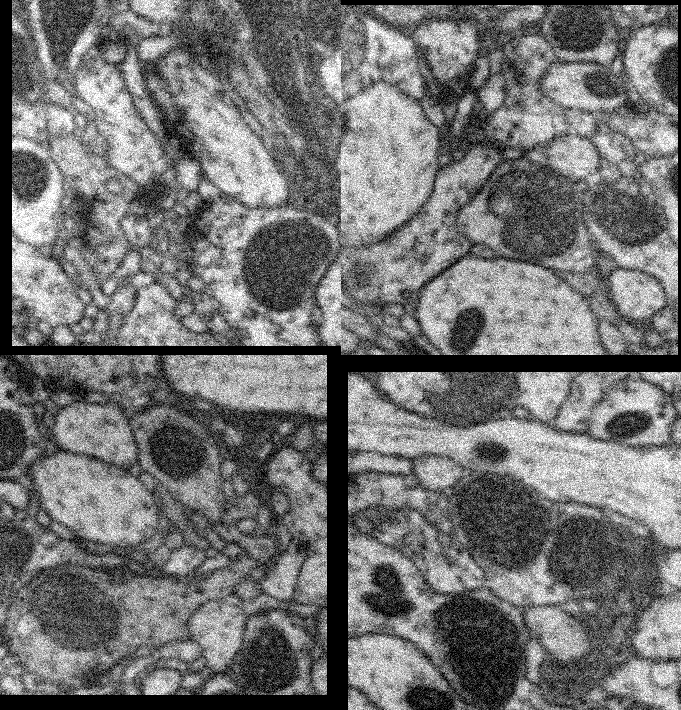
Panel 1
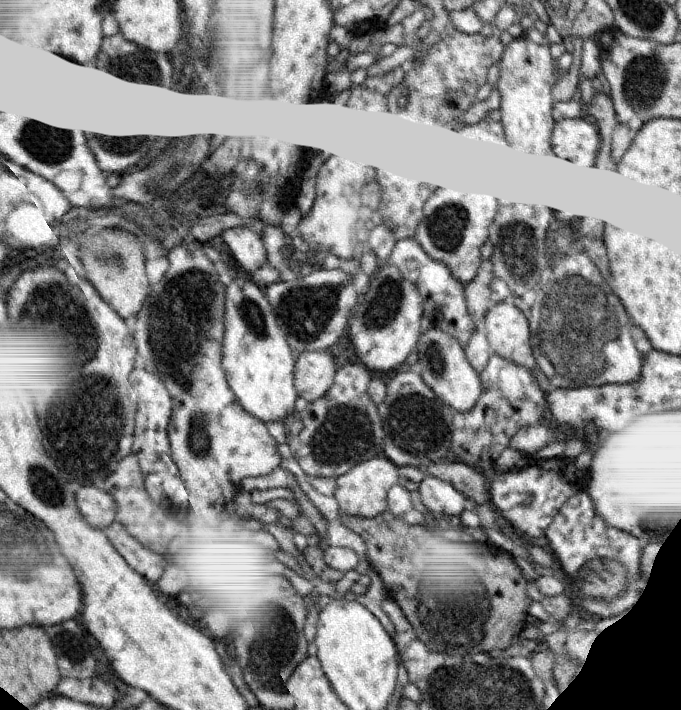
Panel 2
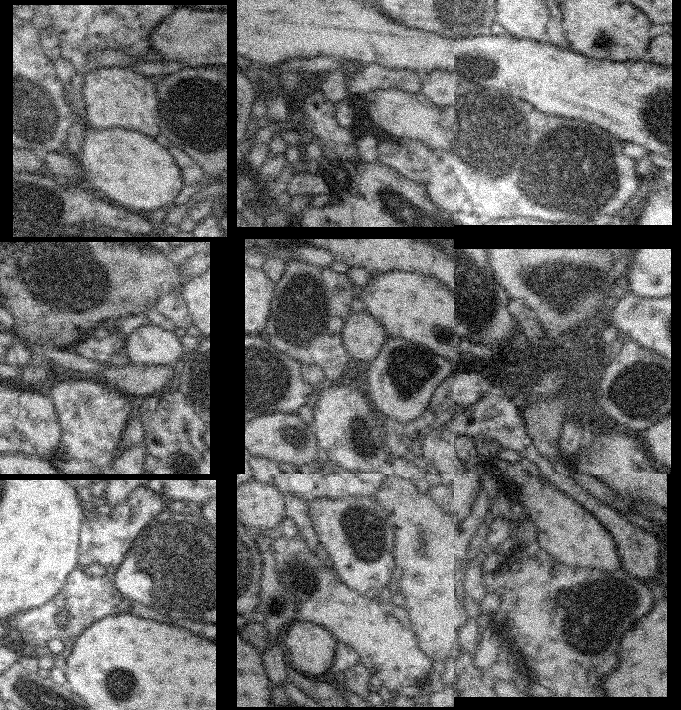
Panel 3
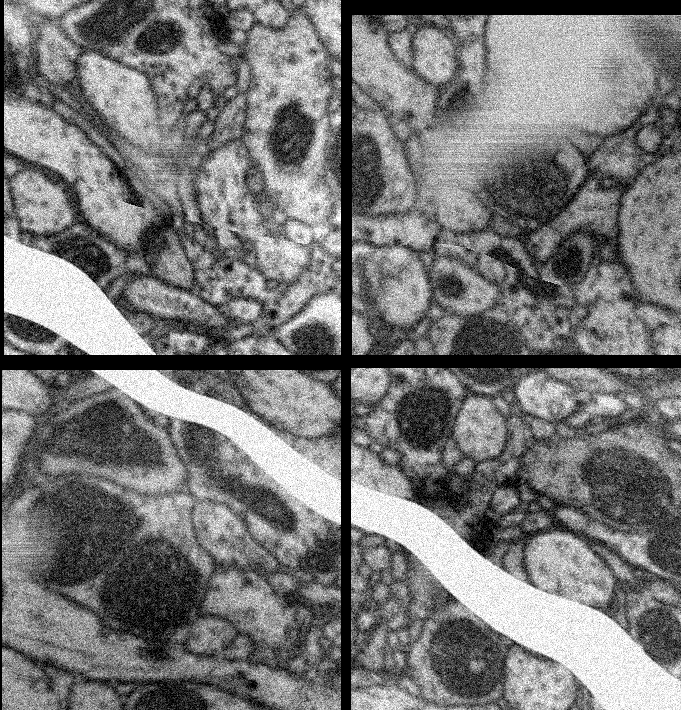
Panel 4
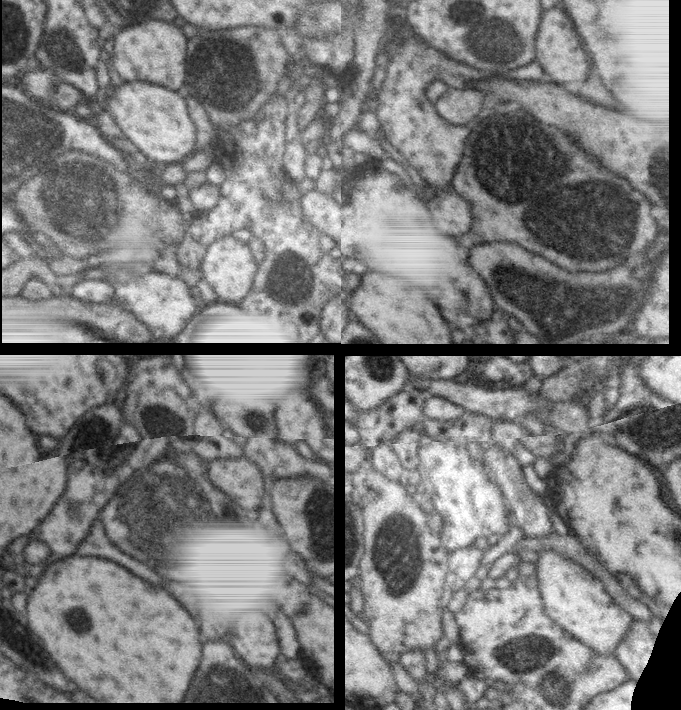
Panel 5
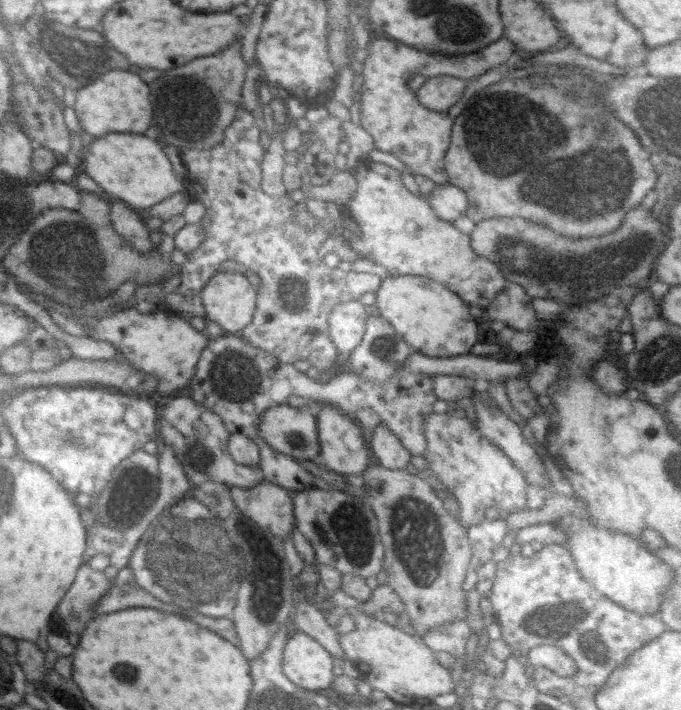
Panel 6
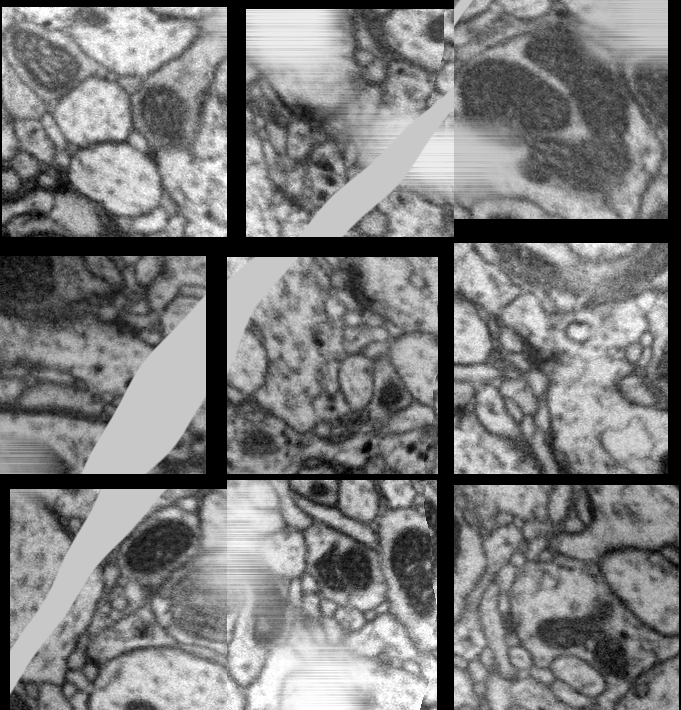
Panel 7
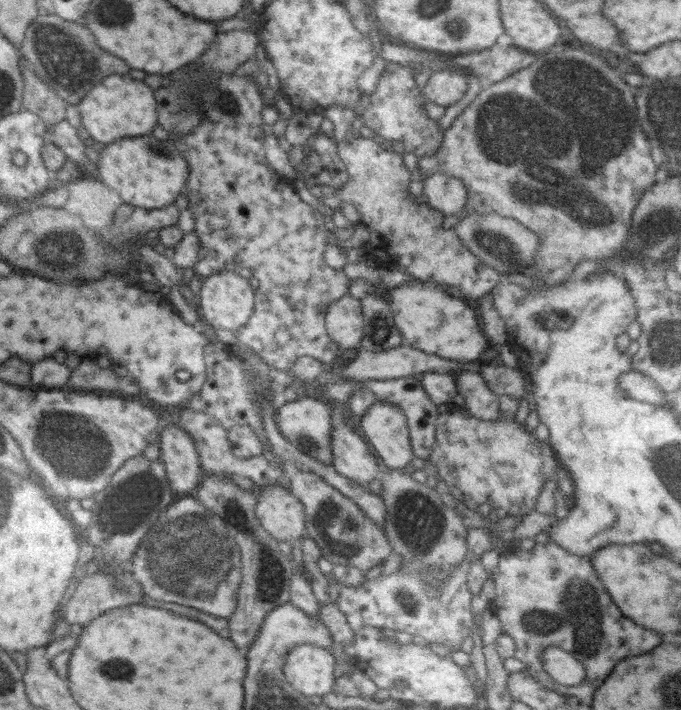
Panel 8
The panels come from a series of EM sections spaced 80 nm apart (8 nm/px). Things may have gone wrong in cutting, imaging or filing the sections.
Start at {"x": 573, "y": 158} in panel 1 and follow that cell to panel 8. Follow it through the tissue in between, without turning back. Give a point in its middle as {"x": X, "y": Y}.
{"x": 280, "y": 513}

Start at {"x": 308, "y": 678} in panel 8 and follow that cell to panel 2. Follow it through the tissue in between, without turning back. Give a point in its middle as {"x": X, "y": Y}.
{"x": 575, "y": 142}

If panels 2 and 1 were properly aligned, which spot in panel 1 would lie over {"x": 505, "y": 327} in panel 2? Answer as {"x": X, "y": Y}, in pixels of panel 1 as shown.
{"x": 582, "y": 158}

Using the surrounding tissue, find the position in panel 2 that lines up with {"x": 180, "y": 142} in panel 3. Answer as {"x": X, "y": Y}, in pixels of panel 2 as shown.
{"x": 302, "y": 633}

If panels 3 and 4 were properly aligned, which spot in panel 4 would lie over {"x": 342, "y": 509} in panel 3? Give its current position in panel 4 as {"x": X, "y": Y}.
{"x": 378, "y": 196}

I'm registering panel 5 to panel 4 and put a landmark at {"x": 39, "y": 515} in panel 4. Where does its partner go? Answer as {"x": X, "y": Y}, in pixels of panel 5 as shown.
{"x": 622, "y": 237}

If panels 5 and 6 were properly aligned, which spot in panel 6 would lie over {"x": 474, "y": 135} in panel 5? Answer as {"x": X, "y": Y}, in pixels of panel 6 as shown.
{"x": 458, "y": 120}

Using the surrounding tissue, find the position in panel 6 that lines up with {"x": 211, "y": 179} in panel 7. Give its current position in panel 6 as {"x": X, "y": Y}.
{"x": 227, "y": 169}

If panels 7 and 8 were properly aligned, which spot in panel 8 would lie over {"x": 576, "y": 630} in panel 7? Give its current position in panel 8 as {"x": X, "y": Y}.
{"x": 556, "y": 619}

